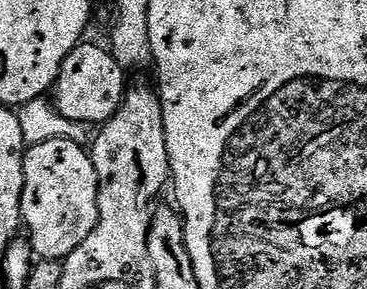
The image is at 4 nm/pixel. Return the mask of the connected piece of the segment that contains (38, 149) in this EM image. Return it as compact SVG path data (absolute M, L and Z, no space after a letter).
M73 139L33 143L26 148L23 168L25 185L21 197L21 223L31 234L29 246L39 259L67 259L69 253L73 253L73 249L93 233L99 220L99 186L88 148Z

